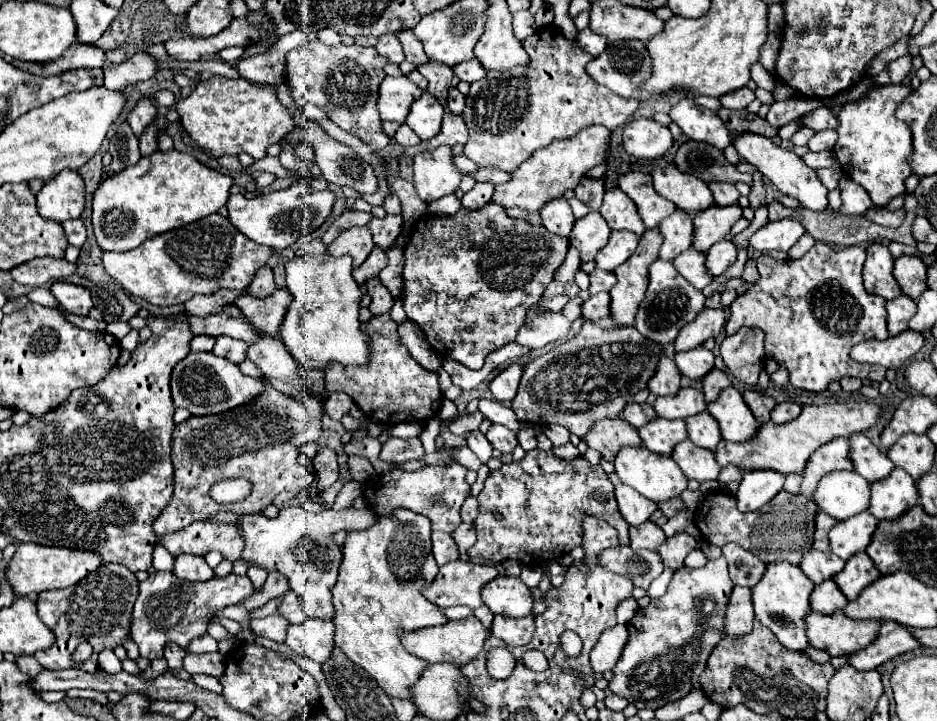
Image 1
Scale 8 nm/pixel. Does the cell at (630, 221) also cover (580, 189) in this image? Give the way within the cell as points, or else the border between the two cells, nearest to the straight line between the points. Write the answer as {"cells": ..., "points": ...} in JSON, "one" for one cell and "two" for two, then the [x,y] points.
{"cells":"two","points":[[599,211],[600,207],[602,207],[603,198],[605,195],[605,188],[607,186]]}

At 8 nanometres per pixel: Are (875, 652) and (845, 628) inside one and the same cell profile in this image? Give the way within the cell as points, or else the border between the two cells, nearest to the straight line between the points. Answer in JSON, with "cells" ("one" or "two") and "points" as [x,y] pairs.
{"cells":"two","points":[[848,656],[849,654],[852,654],[854,651],[859,651],[862,647],[867,647],[870,643],[874,642],[876,635],[879,634],[881,622]]}

